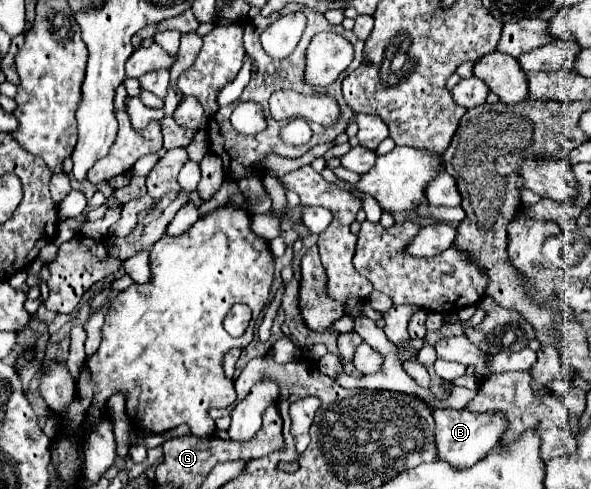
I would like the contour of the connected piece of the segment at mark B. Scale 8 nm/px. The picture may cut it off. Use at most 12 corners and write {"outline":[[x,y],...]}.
{"outline":[[439,410],[441,460],[471,468],[499,444],[503,416]]}

